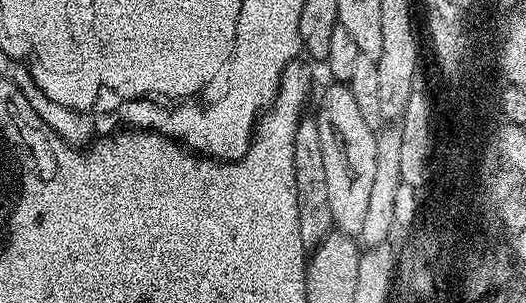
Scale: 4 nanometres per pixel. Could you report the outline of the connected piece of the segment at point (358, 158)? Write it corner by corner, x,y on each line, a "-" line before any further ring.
331,82
328,85
319,96
319,109
313,113
313,119
317,134
321,134
321,158
325,162
333,222
342,235
355,238
365,223
369,194
377,173
377,133
364,123
356,99
346,83

